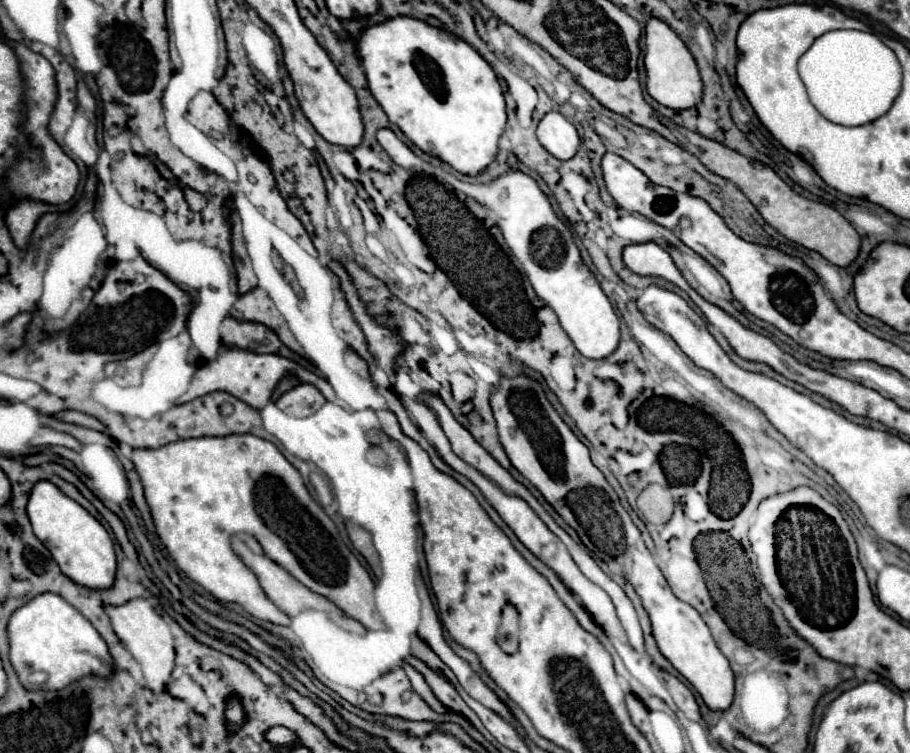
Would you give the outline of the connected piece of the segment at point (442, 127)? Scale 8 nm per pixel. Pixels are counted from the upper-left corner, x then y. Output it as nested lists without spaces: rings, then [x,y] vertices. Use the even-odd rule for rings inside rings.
[[[397,15],[361,31],[357,39],[357,57],[361,59],[369,89],[389,121],[421,151],[439,157],[465,175],[477,175],[493,161],[497,155],[497,141],[507,121],[505,99],[491,65],[471,45],[421,19]]]

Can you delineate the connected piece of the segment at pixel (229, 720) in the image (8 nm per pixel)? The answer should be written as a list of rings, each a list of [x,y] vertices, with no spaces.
[[[229,695],[227,697],[223,717],[225,717],[225,727],[227,727],[227,731],[231,735],[243,729],[245,721],[247,721],[247,713],[245,713],[245,707],[243,707],[241,697],[237,697],[237,695]]]

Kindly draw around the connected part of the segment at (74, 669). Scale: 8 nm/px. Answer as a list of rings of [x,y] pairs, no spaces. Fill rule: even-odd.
[[[41,593],[19,607],[9,619],[7,637],[9,661],[25,689],[35,689],[35,683],[29,683],[29,675],[35,671],[47,673],[47,681],[39,685],[41,689],[63,689],[87,673],[109,677],[113,671],[113,661],[101,635],[57,593]]]

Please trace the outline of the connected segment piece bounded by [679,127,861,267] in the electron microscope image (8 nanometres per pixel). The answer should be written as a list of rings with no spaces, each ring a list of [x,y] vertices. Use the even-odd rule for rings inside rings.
[[[681,127],[681,145],[679,147],[693,153],[715,175],[719,175],[727,181],[733,181],[743,191],[743,195],[757,207],[761,217],[789,241],[821,253],[827,261],[831,261],[837,267],[847,267],[857,257],[861,237],[845,221],[845,217],[829,205],[805,199],[799,193],[795,193],[771,167],[767,167],[759,161],[753,161],[733,149],[727,149],[719,141],[707,139],[685,127]]]

